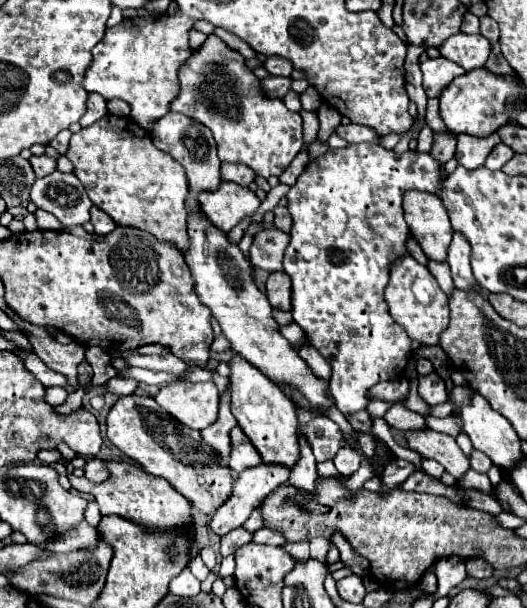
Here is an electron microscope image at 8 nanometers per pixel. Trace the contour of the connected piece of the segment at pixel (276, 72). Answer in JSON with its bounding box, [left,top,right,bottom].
[264,56,294,76]

